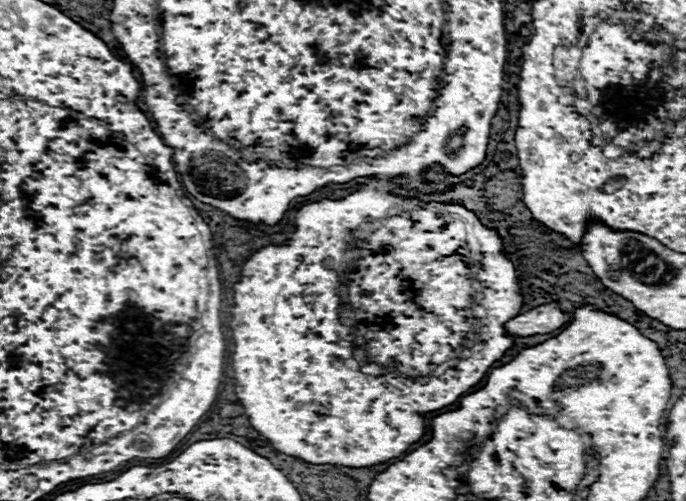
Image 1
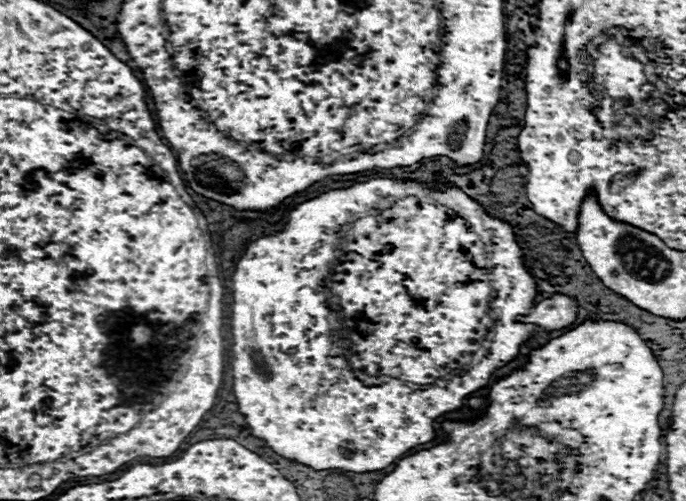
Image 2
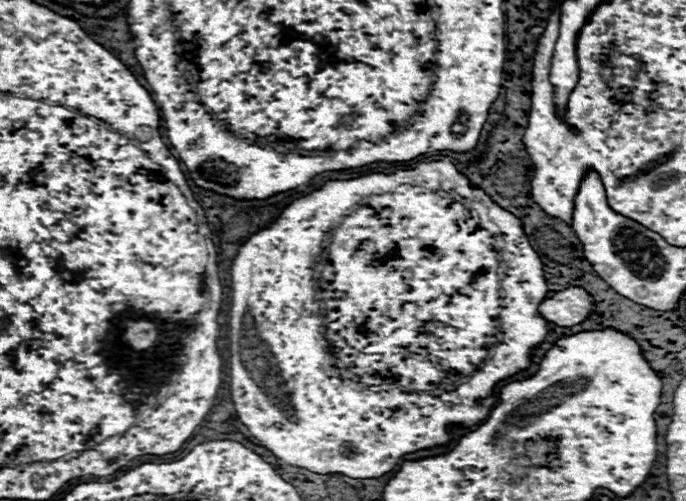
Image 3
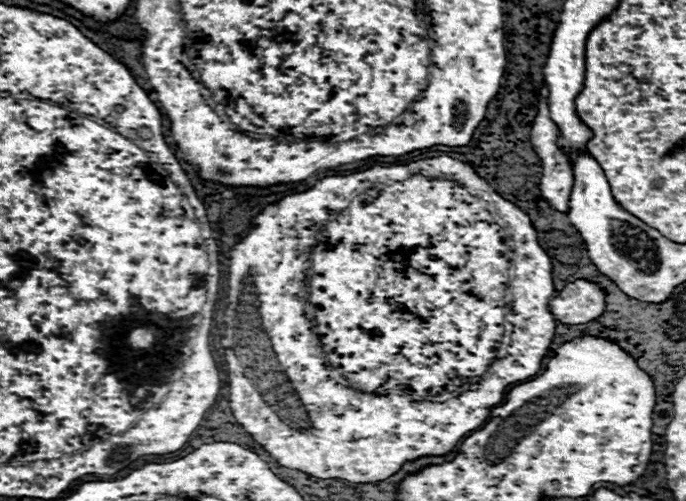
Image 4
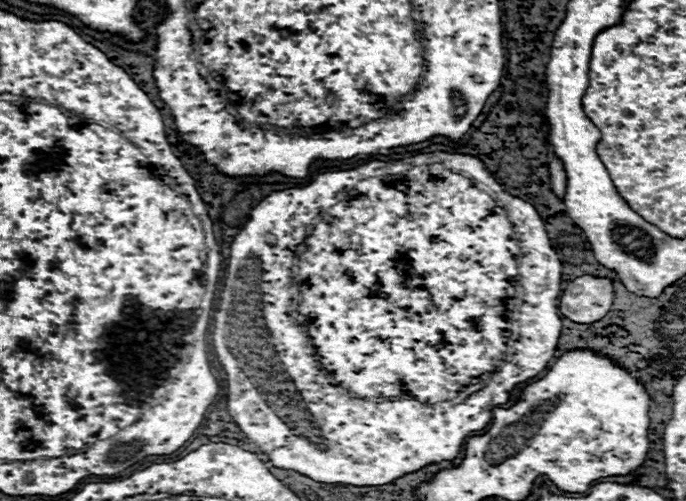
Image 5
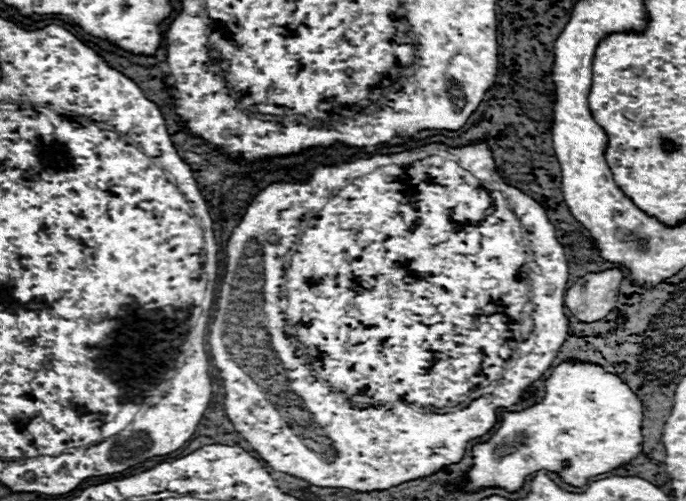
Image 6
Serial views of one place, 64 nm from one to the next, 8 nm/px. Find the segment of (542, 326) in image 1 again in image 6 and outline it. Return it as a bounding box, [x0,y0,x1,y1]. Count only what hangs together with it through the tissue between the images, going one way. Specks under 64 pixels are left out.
[564,268,624,322]

